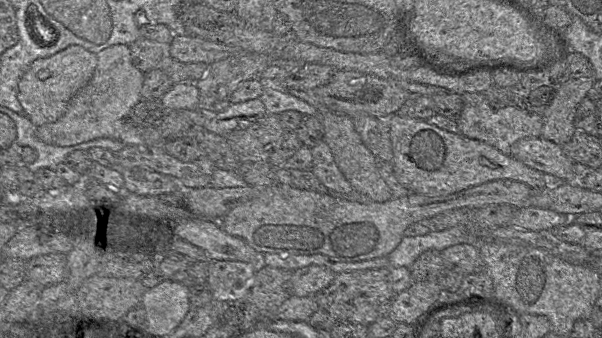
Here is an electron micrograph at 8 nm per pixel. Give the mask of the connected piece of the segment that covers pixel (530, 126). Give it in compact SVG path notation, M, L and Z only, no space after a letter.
M473 90L462 92L463 109L457 119L460 133L470 139L489 144L504 154L510 154L511 146L526 137L540 137L543 127L543 116L529 113L515 105L494 108L484 93Z

